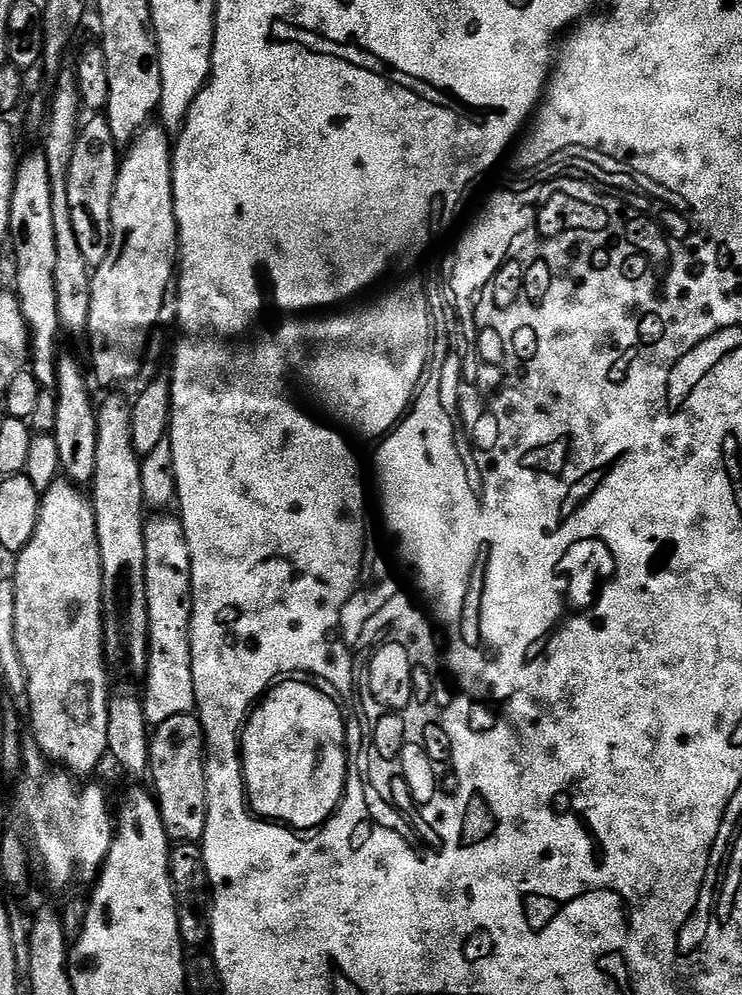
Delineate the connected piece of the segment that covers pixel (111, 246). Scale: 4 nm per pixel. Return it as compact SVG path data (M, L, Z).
M152 122L136 133L116 170L116 185L110 202L108 243L104 257L91 273L89 324L86 340L92 343L92 368L100 384L135 381L149 333L157 327L168 283L174 280L174 257L178 252L176 215L172 213L172 146L169 133Z

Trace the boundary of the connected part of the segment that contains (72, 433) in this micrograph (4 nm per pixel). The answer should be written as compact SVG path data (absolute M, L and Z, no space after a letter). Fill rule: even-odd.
M61 355L56 361L56 382L54 393L56 396L57 418L54 422L51 435L55 436L58 442L58 458L60 459L61 473L77 486L91 485L94 478L94 466L96 465L96 413L97 409L92 408L92 396L88 393L88 380L83 376L80 364L72 356Z

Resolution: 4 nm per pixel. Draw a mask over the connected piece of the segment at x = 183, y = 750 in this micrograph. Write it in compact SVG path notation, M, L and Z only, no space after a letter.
M178 714L174 718L166 718L166 722L151 729L148 741L148 766L153 784L151 787L154 789L162 826L169 841L203 841L206 826L205 755L204 727L195 715Z

